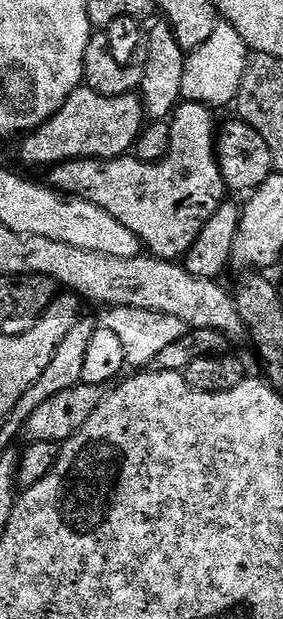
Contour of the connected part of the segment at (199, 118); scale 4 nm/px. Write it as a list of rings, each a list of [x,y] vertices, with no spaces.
[[[182,101],[173,111],[169,128],[171,129],[171,149],[167,157],[158,163],[144,163],[132,157],[120,159],[76,159],[66,163],[57,163],[48,168],[48,186],[63,195],[71,195],[75,199],[86,199],[91,205],[99,205],[119,225],[127,225],[131,233],[141,239],[141,246],[154,260],[167,261],[167,259],[184,260],[185,254],[195,245],[195,237],[211,221],[211,213],[219,209],[219,205],[226,202],[227,188],[225,178],[217,164],[217,132],[219,122],[215,116],[214,108],[202,103]]]

